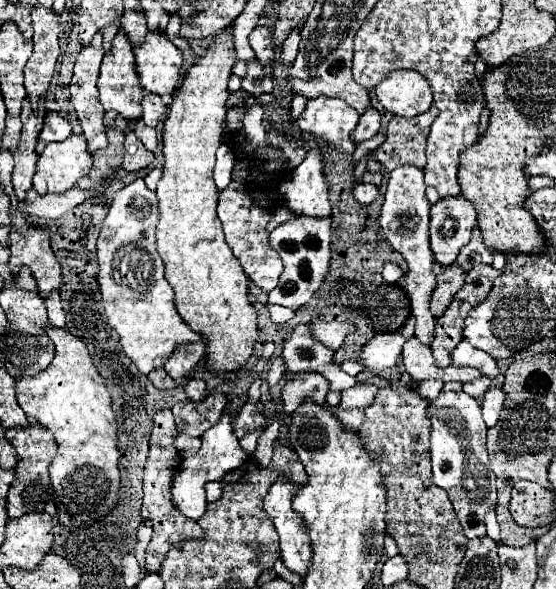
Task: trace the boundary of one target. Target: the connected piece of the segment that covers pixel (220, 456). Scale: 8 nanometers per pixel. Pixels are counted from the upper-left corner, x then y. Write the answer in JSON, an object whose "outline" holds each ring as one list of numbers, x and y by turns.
{"outline":[[227,411,221,415,221,419,219,419,217,425,213,425,211,429,207,429,207,431,203,433,201,439,203,439,201,449,199,449,193,457,185,459,185,461,179,465,179,469,175,471,173,481,171,481,171,501,173,501,173,505,175,505,185,517,189,517,189,519,193,519,193,521,201,519,201,515,205,513,205,507,207,507,205,483,209,483,209,481,221,481,225,473,237,469,237,467,239,467,241,463,245,463,247,457,249,457,249,453,241,449,237,437,235,437,235,433,233,433,233,417,231,417,231,413,227,413]]}

